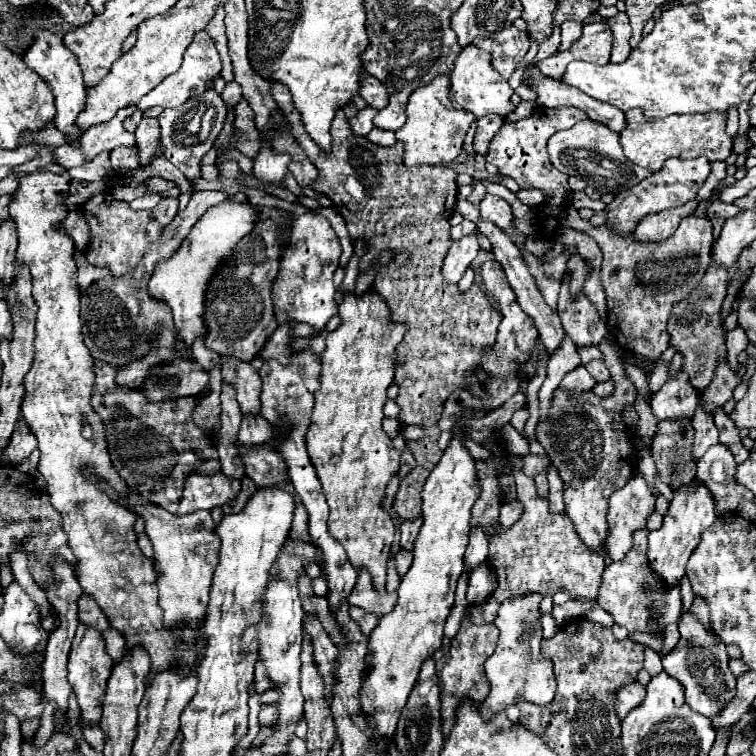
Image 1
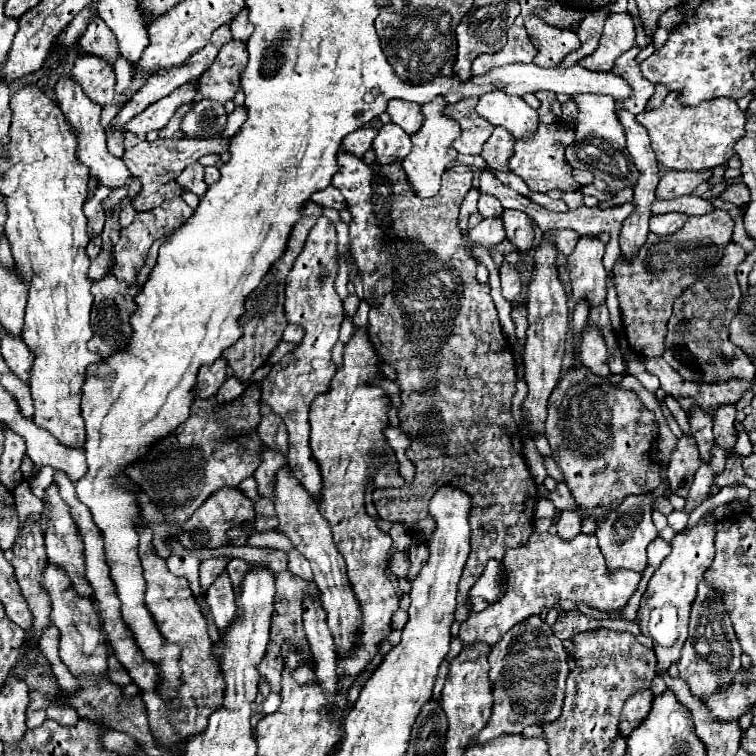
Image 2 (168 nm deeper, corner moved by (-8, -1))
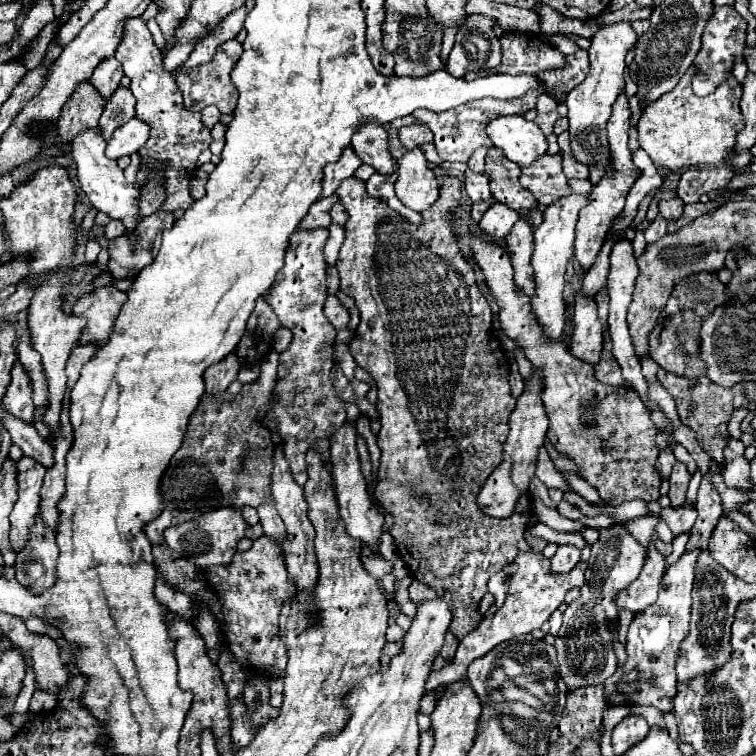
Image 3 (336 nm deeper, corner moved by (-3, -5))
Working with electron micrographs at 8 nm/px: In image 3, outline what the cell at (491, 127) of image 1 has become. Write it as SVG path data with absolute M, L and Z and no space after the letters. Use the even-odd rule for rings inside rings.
M490 147L486 153L486 173L490 177L490 191L496 201L506 203L518 213L526 213L538 205L534 195L518 183L520 167L510 163L510 159L506 159L498 147Z

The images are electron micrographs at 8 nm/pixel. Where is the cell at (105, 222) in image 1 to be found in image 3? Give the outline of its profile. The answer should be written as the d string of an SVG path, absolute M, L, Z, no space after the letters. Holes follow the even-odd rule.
M156 211L150 217L144 217L138 227L122 237L108 241L110 261L108 269L114 279L138 275L144 265L152 261L152 245L154 237L162 229L170 229L174 225L174 213Z

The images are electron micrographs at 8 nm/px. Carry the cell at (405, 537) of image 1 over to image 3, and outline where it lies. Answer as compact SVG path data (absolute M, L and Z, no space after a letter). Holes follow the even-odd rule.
M414 579L408 587L408 593L410 593L410 599L420 603L424 599L434 599L436 597L436 591L432 587L426 587L424 583L418 583L418 579Z

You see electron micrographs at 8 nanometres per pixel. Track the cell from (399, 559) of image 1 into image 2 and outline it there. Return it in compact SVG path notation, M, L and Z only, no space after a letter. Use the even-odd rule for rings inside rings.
M391 553L389 555L389 571L395 577L407 577L409 571L409 557L405 553Z

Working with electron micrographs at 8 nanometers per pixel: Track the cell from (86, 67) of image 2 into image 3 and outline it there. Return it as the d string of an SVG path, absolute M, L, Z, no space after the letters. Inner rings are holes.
M90 81L80 83L78 91L74 91L74 97L70 97L66 101L66 107L62 107L62 115L58 119L60 141L70 143L72 137L80 131L96 129L102 109L104 103L98 99L98 91L90 87Z

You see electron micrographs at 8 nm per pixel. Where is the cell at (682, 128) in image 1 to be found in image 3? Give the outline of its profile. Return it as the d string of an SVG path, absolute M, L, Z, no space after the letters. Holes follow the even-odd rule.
M688 69L674 91L668 91L662 99L648 105L638 121L640 147L650 155L658 169L678 173L682 167L718 165L728 159L734 147L734 137L744 127L738 107L742 87L734 77L724 81L712 95L696 97L690 89L690 75Z

